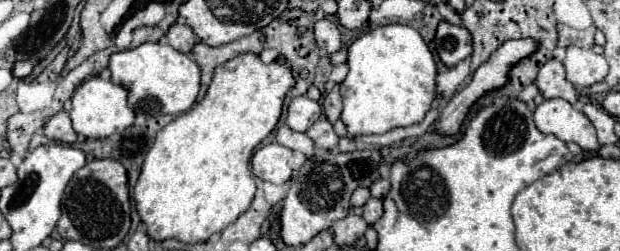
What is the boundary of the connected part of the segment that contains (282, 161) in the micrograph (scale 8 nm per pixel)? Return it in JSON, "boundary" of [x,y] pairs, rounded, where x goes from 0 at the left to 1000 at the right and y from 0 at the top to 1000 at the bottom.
{"boundary":[[[447,566],[421,582],[411,598],[411,614],[405,629],[408,693],[437,733],[460,733],[460,725],[466,725],[469,685],[473,685],[466,661],[469,622],[473,622],[473,606]]]}

